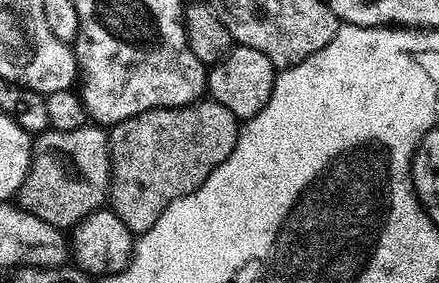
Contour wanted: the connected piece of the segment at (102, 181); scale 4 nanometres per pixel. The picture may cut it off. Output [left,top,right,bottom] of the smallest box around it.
[17,126,111,229]

